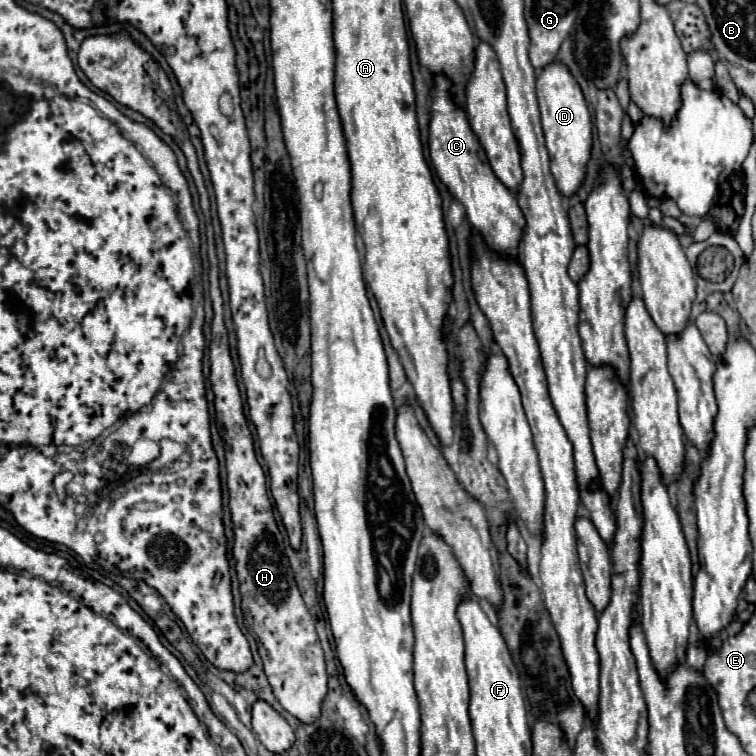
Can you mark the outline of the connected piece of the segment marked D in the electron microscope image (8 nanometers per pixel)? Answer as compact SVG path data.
M559 59L545 65L537 75L537 99L541 109L543 133L551 157L551 173L563 195L573 195L575 189L583 183L585 165L591 155L591 115L583 99L581 87L571 75L569 67Z

